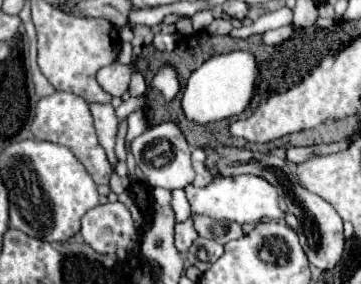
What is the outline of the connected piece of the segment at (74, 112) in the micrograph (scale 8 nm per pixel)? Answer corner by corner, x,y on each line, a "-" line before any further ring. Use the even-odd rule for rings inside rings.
55,91
53,95
39,99
37,109
35,109
35,119
31,125
31,133
39,141
51,141
51,143
69,147
73,151
73,155
85,165
87,173
93,177
93,181
97,185
109,183
111,165
105,157
103,147
97,141
95,127
93,127
93,115
91,115
89,103
83,97
79,97
75,93
67,93
67,91

